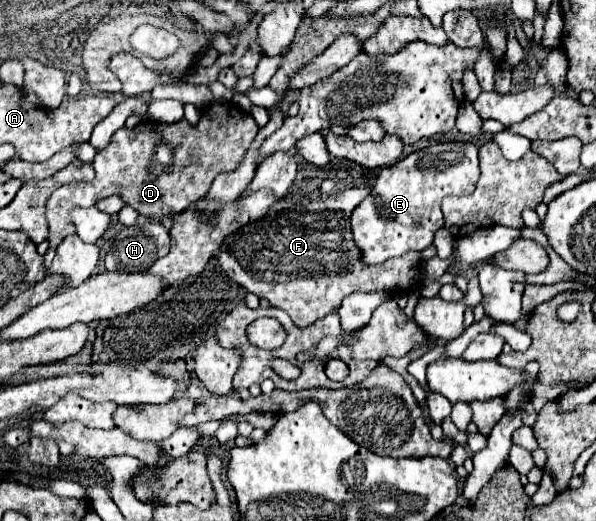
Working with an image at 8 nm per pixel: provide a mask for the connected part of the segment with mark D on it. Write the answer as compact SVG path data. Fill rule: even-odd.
M213 102L211 106L207 106L207 110L203 110L203 118L199 120L199 126L191 126L187 120L179 120L177 124L163 124L163 122L155 122L155 120L147 120L147 122L139 122L133 130L121 128L111 136L111 142L107 148L99 150L95 156L95 180L83 184L83 182L71 182L71 184L63 184L59 190L55 190L49 200L47 200L47 222L49 222L49 248L55 250L59 246L59 242L73 232L75 226L71 226L71 218L69 218L69 210L73 204L79 206L95 206L97 202L101 202L103 198L111 196L111 194L119 194L123 196L123 200L133 206L141 216L147 218L163 218L167 214L179 214L183 212L187 206L191 206L193 202L197 202L199 198L203 198L203 194L207 194L207 186L211 186L211 182L215 180L217 174L223 172L233 172L241 162L245 152L249 150L251 142L255 140L259 132L257 122L253 120L251 114L243 114L239 108L231 106L231 104L221 104L221 102ZM167 146L173 154L171 164L163 164L157 158L159 148Z

